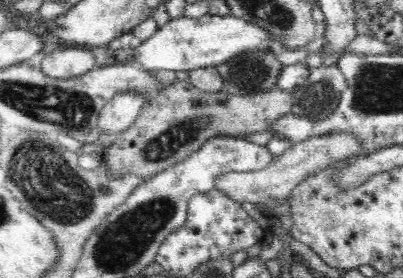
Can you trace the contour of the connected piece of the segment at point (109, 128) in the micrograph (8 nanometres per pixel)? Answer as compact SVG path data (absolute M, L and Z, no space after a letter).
M134 90L115 94L98 114L98 129L113 137L125 132L135 122L147 100L146 94L137 94Z

